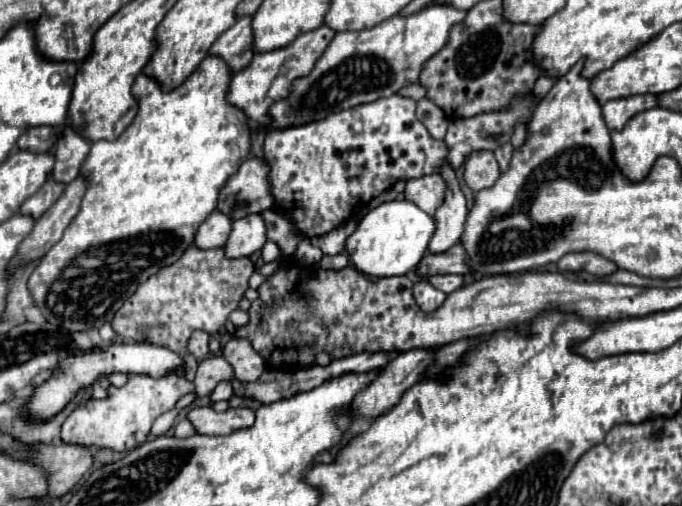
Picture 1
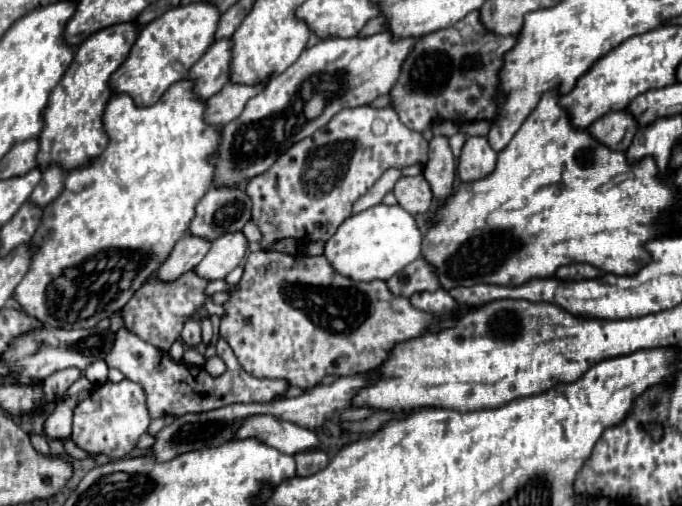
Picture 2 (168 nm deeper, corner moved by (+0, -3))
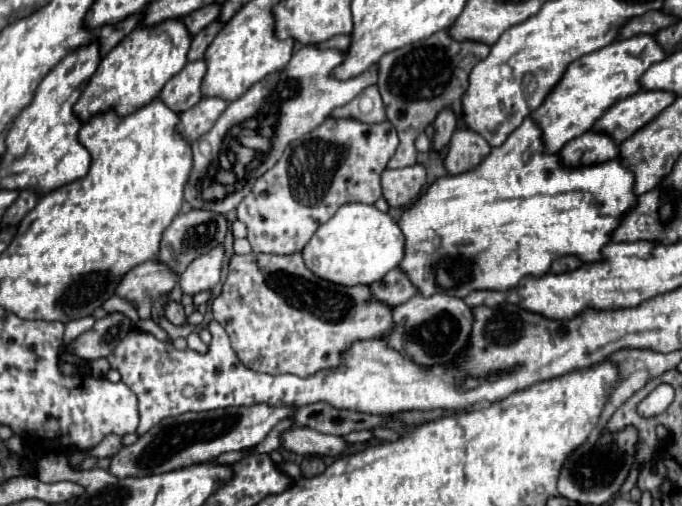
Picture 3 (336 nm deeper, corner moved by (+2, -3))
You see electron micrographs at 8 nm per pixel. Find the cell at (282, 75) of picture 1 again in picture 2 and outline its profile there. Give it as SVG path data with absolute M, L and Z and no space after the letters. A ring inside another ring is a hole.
M227 83L223 91L207 99L207 123L213 127L223 127L225 123L237 119L245 107L245 103L257 95L265 85L233 85Z

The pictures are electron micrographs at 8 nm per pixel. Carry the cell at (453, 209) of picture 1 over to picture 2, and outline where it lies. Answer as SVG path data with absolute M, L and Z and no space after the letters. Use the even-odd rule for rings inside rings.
M437 135L429 141L429 161L423 169L423 175L429 181L433 195L439 199L441 205L451 195L455 177L455 157L449 149L447 137Z

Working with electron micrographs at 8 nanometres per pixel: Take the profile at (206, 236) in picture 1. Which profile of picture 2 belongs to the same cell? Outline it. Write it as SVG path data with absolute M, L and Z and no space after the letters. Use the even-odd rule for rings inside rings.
M185 235L183 239L179 239L179 243L175 243L171 255L163 261L163 267L159 267L155 277L163 283L171 283L179 279L183 273L191 271L207 255L209 247L211 247L209 241Z

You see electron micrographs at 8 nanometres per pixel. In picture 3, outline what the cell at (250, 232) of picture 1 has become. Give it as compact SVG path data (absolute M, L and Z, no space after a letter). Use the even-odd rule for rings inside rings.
M217 245L209 253L197 257L179 279L183 293L195 295L205 289L213 289L221 281L221 271L225 263L225 247Z

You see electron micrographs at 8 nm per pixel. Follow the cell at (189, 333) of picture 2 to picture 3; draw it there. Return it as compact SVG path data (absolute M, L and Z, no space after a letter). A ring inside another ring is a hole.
M173 301L167 303L165 305L165 315L173 325L179 325L179 327L187 325L187 315L183 311L183 305L179 305L179 303L173 303Z

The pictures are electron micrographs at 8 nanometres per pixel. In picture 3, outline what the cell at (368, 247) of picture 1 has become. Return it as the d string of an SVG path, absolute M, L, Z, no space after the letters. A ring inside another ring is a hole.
M349 203L341 205L339 211L321 225L309 247L303 251L305 263L321 279L329 279L337 285L371 285L385 277L393 267L397 267L405 257L405 237L399 223L389 215L379 211L375 205Z

